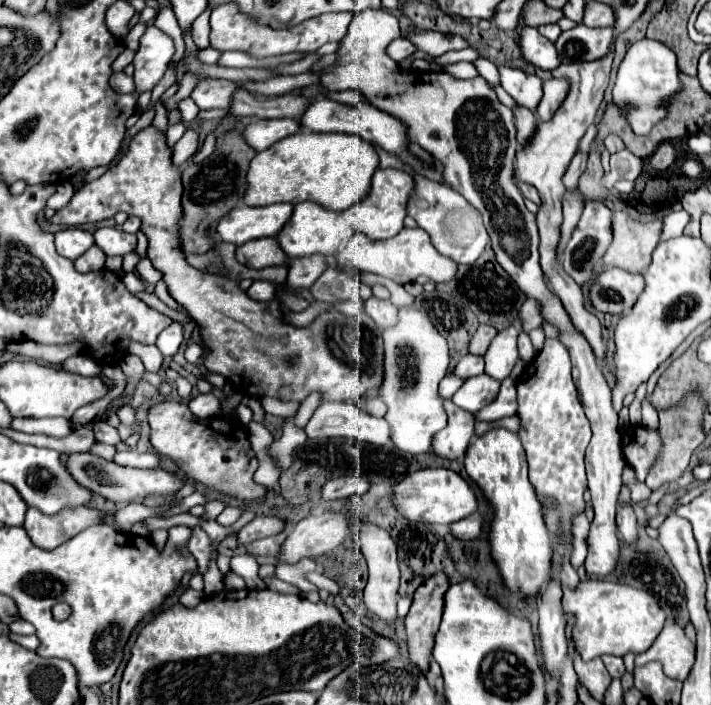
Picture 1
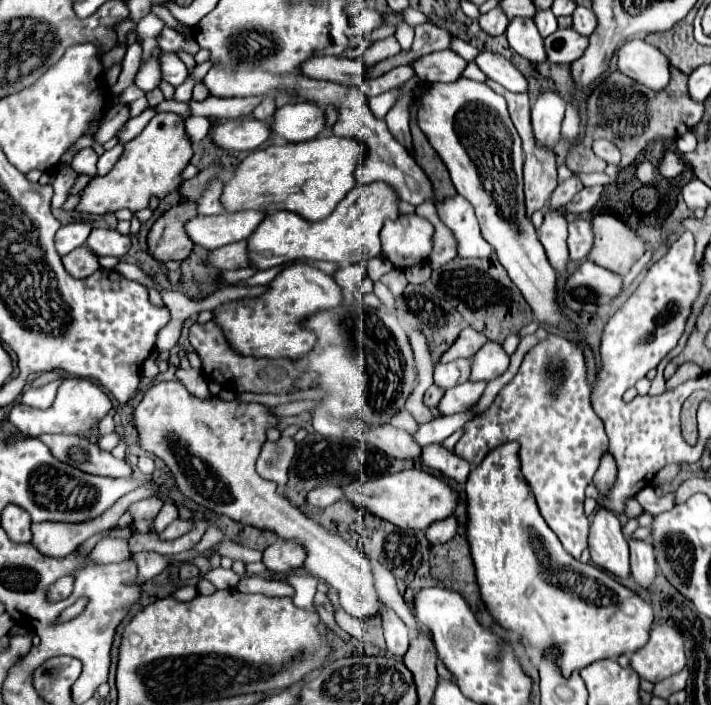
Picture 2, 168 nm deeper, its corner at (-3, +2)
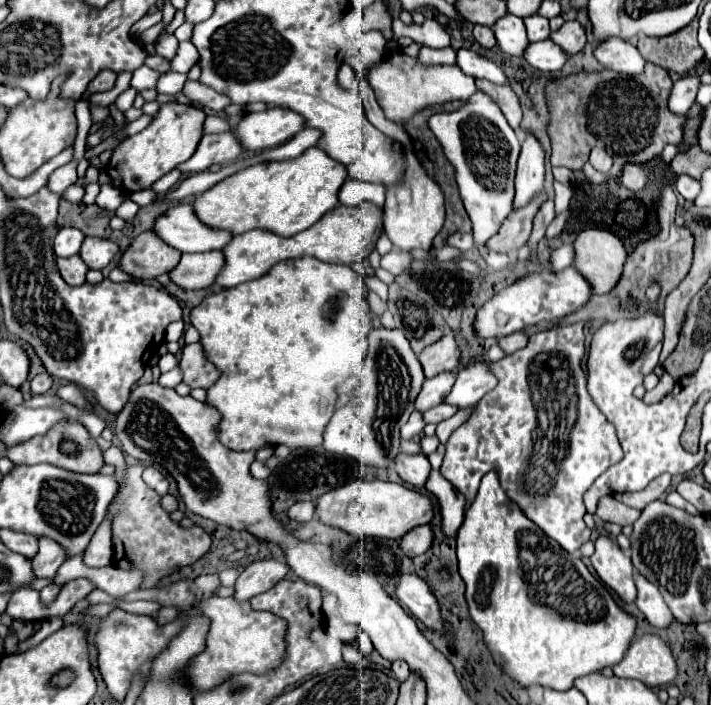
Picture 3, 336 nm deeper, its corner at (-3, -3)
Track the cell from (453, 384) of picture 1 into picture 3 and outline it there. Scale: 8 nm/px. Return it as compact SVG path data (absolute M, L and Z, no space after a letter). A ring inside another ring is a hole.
M413 411L411 417L409 417L409 421L401 427L401 437L403 439L415 439L417 435L423 433L423 427L425 427L423 415L419 411Z

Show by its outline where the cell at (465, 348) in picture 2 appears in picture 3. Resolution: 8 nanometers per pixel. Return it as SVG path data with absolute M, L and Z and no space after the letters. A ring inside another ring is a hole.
M443 335L439 341L427 345L419 353L419 361L423 365L423 373L427 379L439 375L441 371L457 371L459 369L459 349L453 335Z

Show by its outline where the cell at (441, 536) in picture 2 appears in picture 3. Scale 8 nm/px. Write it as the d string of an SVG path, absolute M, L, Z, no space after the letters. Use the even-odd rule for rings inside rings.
M419 525L417 529L411 529L409 533L405 533L405 537L397 539L397 543L403 549L403 553L409 559L413 559L431 547L431 539L433 539L433 533L429 525Z

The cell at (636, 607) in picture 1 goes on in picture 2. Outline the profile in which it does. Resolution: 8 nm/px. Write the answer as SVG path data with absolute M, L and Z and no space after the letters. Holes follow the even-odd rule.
M505 442L495 450L491 450L481 460L481 464L477 464L471 470L465 484L465 492L467 492L467 514L469 514L467 538L477 568L477 582L481 586L481 596L485 606L503 628L517 632L531 646L537 646L539 650L545 650L549 646L559 648L561 650L559 666L563 676L569 676L573 670L581 670L593 664L595 660L617 658L621 654L631 656L643 644L649 642L649 632L653 626L651 604L633 590L629 590L627 586L619 584L605 570L595 568L593 564L581 564L563 550L555 532L541 518L537 502L533 500L533 492L529 490L525 478L521 476L521 458L517 442ZM561 572L565 572L565 576L567 572L571 572L569 578L593 578L591 598L567 590L561 584L553 584L551 576L561 576Z

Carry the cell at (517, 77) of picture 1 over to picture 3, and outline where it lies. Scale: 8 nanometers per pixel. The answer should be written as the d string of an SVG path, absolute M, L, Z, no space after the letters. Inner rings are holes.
M459 49L457 51L457 67L471 77L479 77L479 79L489 79L493 83L499 85L507 85L507 77L503 73L503 69L499 65L495 65L493 61L481 57L479 53L471 51L471 49Z

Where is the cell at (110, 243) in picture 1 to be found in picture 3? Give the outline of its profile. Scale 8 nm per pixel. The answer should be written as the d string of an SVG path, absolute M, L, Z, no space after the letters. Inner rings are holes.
M85 237L79 257L83 259L83 263L87 263L89 269L103 269L109 265L109 261L115 257L115 253L119 251L119 247L109 241L109 239L99 239L99 237Z

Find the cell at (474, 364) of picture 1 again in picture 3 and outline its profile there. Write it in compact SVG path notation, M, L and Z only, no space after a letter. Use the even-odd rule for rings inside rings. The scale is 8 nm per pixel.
M443 371L433 379L425 379L423 389L417 395L415 409L423 413L423 411L431 409L433 405L439 405L443 401L443 397L449 393L449 389L453 387L453 381L455 381L455 373L453 371Z

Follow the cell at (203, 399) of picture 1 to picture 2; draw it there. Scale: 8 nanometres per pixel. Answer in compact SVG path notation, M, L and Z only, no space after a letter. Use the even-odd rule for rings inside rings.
M177 368L177 380L195 396L195 398L201 398L201 400L209 400L209 398L215 398L209 388L207 388L207 378L203 372L197 372L193 368L189 370L181 370Z

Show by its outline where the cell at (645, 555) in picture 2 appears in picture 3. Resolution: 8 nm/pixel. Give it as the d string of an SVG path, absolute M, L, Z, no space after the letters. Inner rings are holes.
M637 577L635 583L637 583L637 591L639 591L635 605L647 617L649 625L653 625L657 629L667 629L673 623L673 613L665 605L659 589L643 577Z

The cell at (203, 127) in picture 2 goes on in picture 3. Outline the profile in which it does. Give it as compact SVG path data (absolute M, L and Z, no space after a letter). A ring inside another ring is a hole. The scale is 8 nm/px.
M209 115L207 119L205 119L205 133L223 133L223 131L229 131L231 127L229 127L229 123L227 123L227 119L223 119L223 117L219 117L219 115Z

